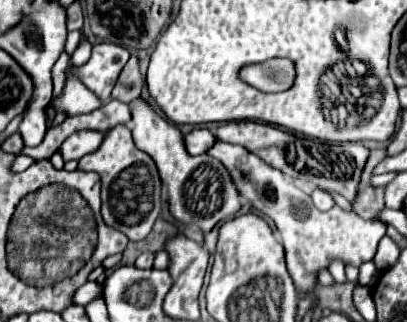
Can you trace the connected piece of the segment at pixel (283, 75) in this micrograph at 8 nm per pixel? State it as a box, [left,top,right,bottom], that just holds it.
[241,59,293,91]

